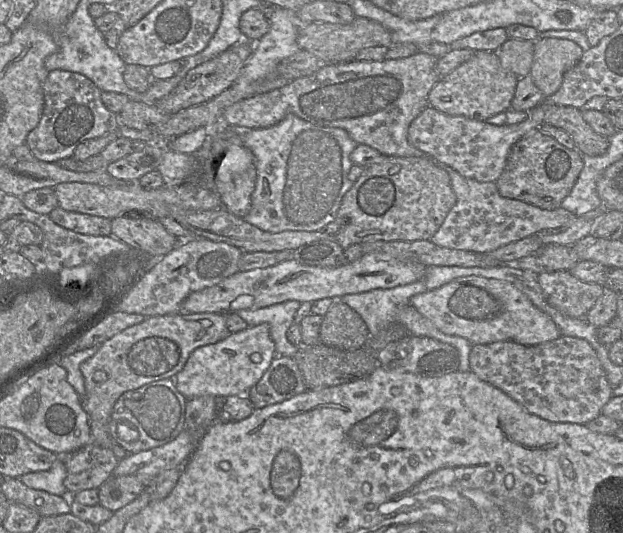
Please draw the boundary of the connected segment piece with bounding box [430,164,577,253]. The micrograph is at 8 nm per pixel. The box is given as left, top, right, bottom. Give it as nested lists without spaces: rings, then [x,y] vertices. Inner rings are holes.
[[[445,164],[440,165],[450,175],[456,203],[430,239],[438,246],[488,253],[541,231],[563,227],[577,217],[562,207],[546,210],[521,200],[504,197],[499,193],[496,182],[479,182],[463,177]]]

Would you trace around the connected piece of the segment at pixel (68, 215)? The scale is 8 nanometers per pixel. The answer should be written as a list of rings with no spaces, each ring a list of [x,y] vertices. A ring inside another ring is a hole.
[[[58,206],[49,213],[49,217],[59,226],[80,234],[92,236],[111,235],[111,220],[108,218],[70,212]]]

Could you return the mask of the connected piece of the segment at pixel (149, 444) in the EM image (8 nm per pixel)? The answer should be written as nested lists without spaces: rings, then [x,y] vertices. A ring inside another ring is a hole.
[[[172,379],[157,380],[123,393],[116,401],[109,420],[112,438],[128,453],[138,453],[173,441],[185,429],[187,398],[174,385]]]

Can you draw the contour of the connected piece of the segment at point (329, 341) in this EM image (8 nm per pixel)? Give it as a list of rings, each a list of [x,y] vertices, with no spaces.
[[[336,300],[323,316],[320,342],[340,350],[365,346],[370,332],[363,318],[350,306]]]

